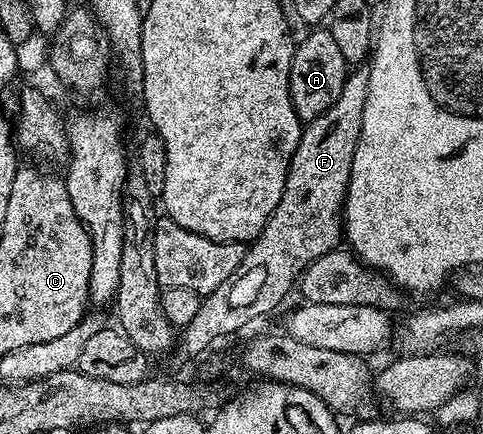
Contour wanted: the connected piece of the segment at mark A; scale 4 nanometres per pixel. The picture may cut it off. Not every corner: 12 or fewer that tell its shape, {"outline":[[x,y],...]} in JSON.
{"outline":[[330,30],[295,43],[289,97],[300,121],[321,117],[349,64]]}

